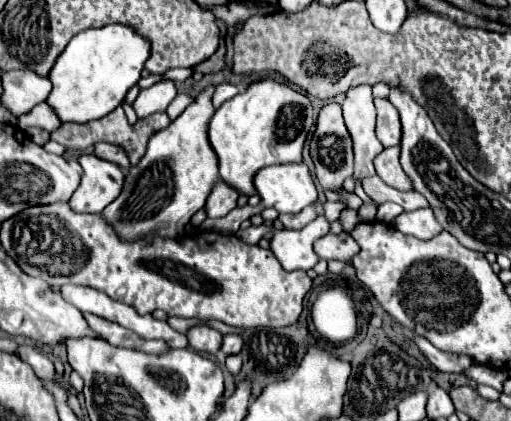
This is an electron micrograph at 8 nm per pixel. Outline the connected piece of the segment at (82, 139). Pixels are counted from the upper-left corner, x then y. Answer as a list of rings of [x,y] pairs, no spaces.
[[[119,106],[119,108],[115,108],[113,112],[109,112],[107,116],[99,118],[99,120],[93,120],[93,122],[87,122],[87,124],[61,124],[55,132],[51,132],[51,140],[59,142],[59,144],[63,144],[65,148],[71,148],[71,150],[87,150],[87,148],[95,146],[97,142],[119,144],[119,146],[123,146],[123,148],[127,150],[129,160],[131,160],[131,164],[135,166],[135,164],[143,158],[143,154],[145,154],[145,150],[147,150],[147,140],[149,140],[155,132],[163,130],[165,126],[169,126],[169,122],[171,122],[171,120],[169,120],[167,114],[151,114],[149,118],[139,120],[135,126],[129,126],[129,122],[127,122],[127,118],[125,118],[125,112],[123,112],[123,108]]]

